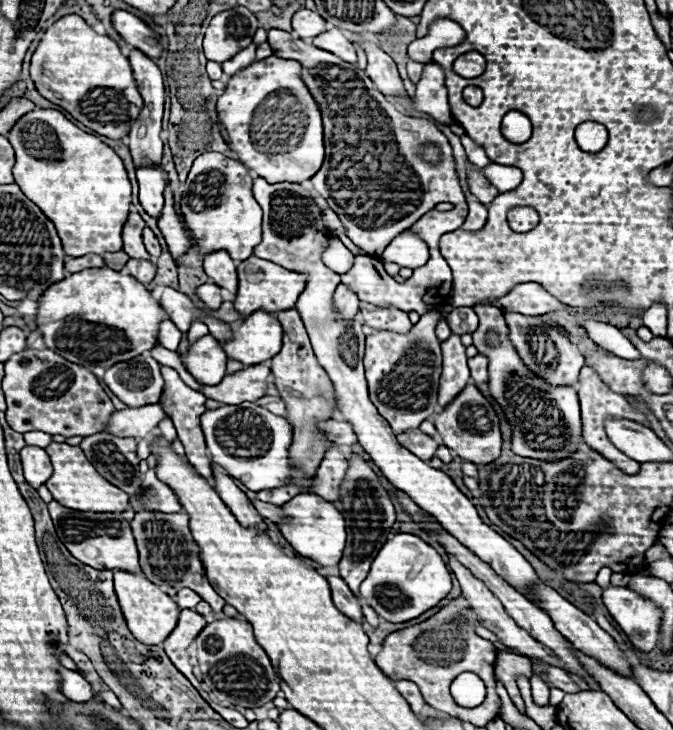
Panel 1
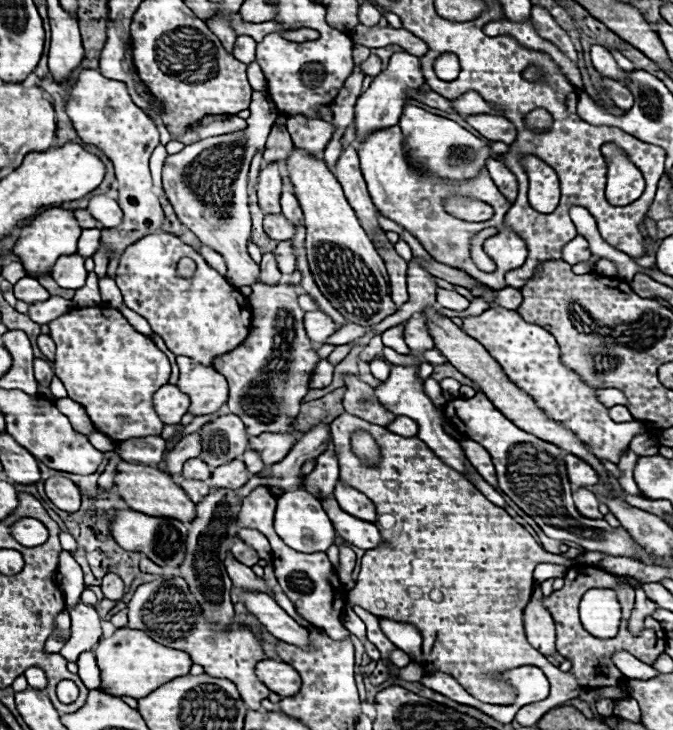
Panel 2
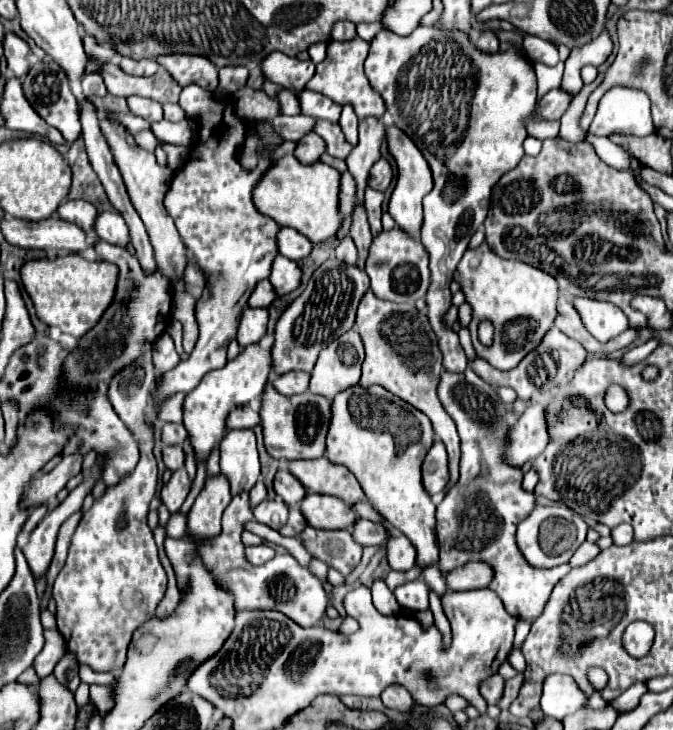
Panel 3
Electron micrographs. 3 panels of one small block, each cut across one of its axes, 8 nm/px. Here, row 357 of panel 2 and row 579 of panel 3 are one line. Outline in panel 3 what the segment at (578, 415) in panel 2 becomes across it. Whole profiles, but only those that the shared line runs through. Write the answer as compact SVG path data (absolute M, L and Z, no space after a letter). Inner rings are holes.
M470 368L462 374L444 370L436 390L444 410L456 422L462 442L460 480L436 510L436 536L440 544L438 568L440 572L450 572L466 562L488 562L494 570L488 588L500 596L508 614L532 622L540 616L552 588L570 572L570 566L534 568L516 548L516 526L532 512L534 494L522 490L522 470L504 466L502 462L504 434L510 428L508 412L494 388Z

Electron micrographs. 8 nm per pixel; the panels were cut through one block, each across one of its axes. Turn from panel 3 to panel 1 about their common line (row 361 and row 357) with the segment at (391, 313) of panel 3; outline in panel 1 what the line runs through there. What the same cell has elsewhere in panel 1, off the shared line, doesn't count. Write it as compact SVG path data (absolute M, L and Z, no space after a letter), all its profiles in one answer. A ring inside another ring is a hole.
M432 310L420 318L418 324L406 334L378 330L366 336L366 380L370 388L370 400L378 412L390 422L394 434L408 432L408 428L418 428L422 420L432 416L438 408L438 378L442 372L442 352L440 340L436 338L436 324L442 314Z

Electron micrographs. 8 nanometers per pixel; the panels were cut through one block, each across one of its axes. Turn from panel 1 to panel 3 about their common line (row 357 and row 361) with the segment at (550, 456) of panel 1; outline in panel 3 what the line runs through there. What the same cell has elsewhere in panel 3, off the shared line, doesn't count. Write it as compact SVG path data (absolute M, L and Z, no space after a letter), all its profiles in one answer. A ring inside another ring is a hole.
M482 242L476 250L464 252L454 280L460 284L466 302L472 306L472 322L468 330L472 334L474 350L498 370L514 368L516 362L538 346L554 322L558 298L556 280L534 266L496 256L486 242ZM480 320L490 320L494 324L494 344L490 348L484 348L476 338L476 326Z

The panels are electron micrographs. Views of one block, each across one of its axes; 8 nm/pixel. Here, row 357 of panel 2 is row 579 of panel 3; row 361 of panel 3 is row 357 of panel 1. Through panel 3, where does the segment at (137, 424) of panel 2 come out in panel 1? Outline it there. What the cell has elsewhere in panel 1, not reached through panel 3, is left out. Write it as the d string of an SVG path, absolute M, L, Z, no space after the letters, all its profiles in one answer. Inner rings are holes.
M148 354L114 364L106 370L104 382L128 406L156 404L164 388L160 364Z

